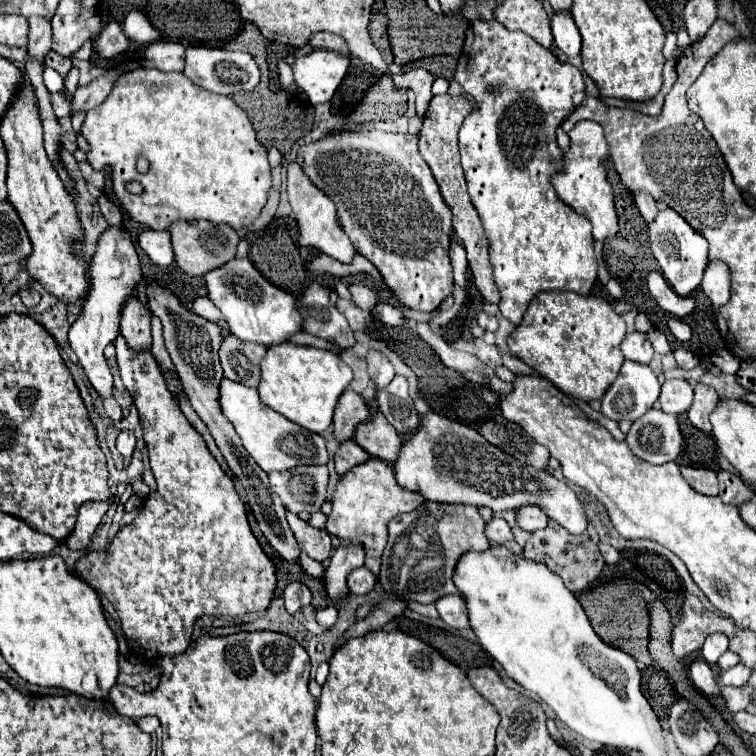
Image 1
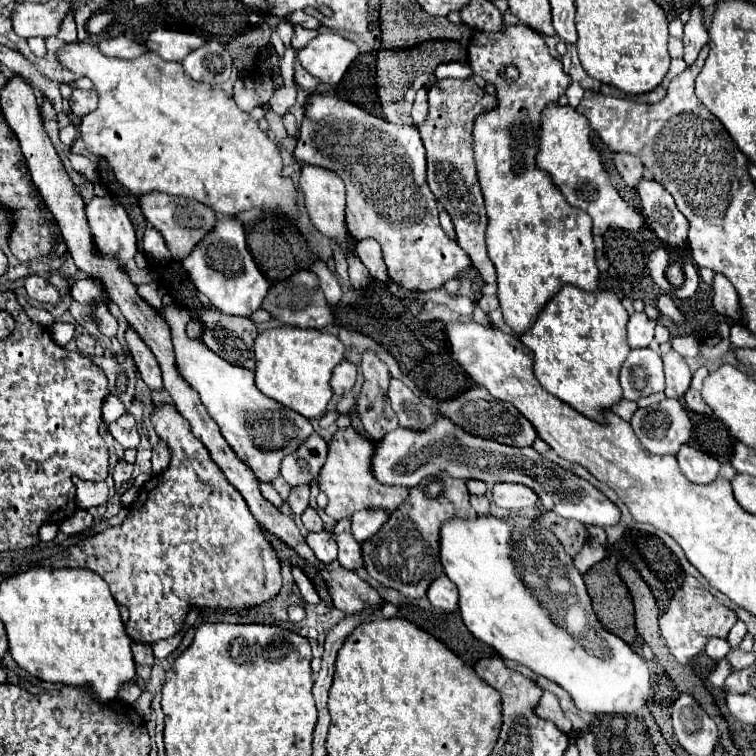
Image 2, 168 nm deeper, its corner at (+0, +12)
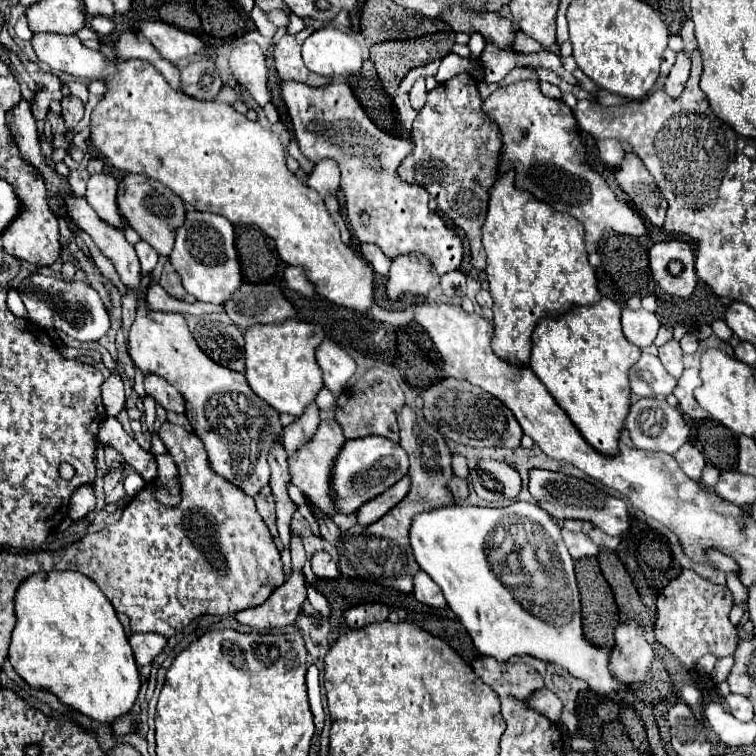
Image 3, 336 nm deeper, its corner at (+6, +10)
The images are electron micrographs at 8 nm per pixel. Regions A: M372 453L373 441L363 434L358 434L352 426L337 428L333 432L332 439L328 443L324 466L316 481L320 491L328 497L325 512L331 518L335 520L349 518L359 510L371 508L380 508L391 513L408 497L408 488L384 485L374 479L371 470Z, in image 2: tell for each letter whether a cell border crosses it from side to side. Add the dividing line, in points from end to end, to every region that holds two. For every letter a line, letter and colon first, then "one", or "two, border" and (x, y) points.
A: one

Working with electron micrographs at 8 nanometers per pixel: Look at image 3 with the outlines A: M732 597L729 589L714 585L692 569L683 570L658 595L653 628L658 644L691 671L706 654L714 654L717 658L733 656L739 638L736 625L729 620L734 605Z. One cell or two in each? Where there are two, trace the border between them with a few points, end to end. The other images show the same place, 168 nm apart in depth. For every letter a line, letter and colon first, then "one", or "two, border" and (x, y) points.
A: one

